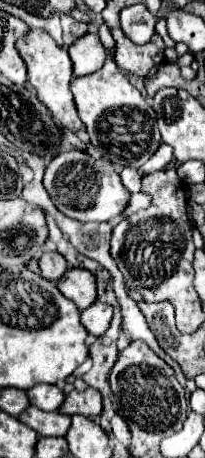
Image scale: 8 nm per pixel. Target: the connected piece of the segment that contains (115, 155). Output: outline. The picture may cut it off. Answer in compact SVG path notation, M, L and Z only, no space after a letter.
M107 25L99 29L101 43L107 49L107 59L101 69L85 77L73 77L71 93L75 97L75 107L85 123L85 129L91 137L91 145L101 151L101 155L113 165L135 167L139 169L149 161L161 143L157 117L151 105L141 97L141 93L129 83L129 79L119 71L115 63L115 41Z

